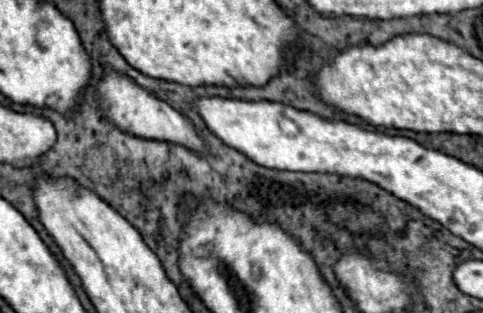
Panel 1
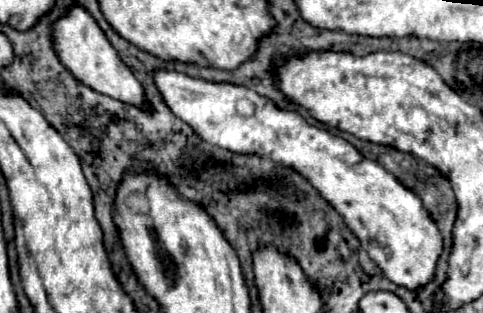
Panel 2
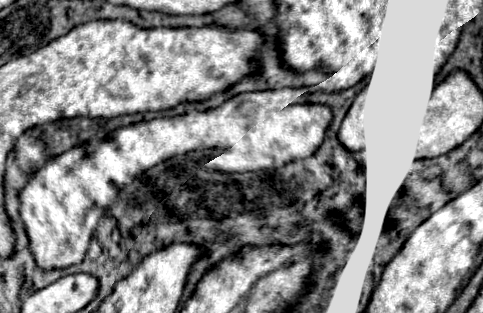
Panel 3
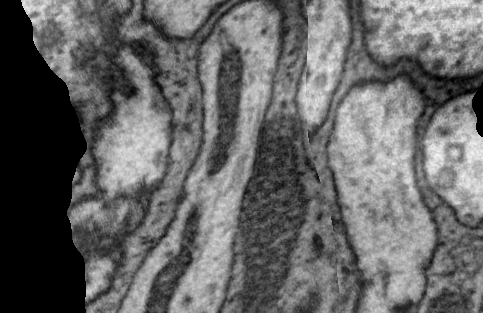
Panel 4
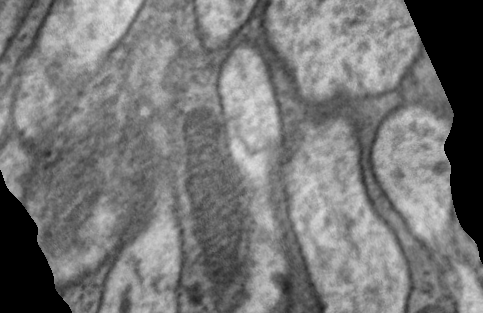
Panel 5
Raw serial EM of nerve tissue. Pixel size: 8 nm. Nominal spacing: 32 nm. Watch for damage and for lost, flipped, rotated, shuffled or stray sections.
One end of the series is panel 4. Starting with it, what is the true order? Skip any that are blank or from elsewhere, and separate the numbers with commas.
4, 5, 3, 2, 1

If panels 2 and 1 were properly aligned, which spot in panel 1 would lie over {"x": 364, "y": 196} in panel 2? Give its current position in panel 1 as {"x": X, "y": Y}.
{"x": 433, "y": 184}

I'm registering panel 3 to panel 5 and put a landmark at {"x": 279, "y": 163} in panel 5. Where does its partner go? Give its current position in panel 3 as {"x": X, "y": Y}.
{"x": 225, "y": 103}

